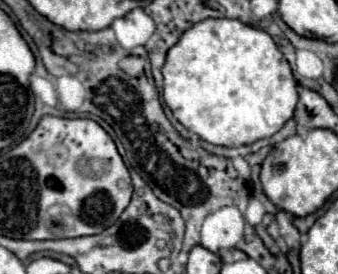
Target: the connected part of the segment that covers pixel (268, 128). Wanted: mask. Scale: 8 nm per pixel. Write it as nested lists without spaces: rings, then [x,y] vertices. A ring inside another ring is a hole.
[[[204,19],[186,29],[178,43],[168,49],[164,75],[164,103],[172,115],[200,139],[220,147],[250,145],[258,139],[272,137],[294,113],[298,93],[292,69],[272,37],[238,19]]]

